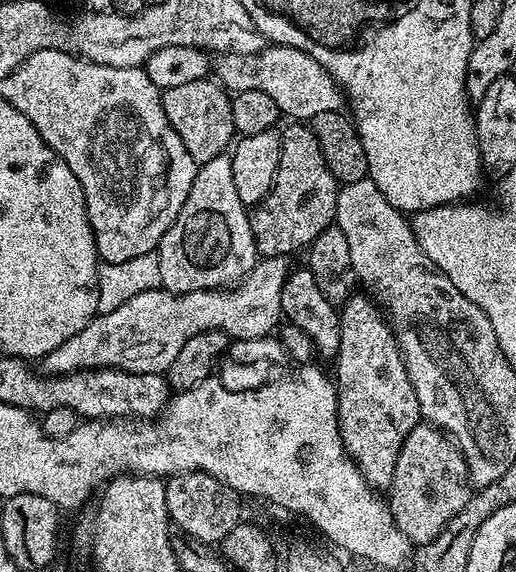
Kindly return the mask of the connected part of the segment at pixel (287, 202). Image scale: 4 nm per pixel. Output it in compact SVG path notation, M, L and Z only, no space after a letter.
M291 123L281 133L281 159L277 167L277 175L273 179L273 187L269 195L250 210L251 230L255 240L255 252L260 258L287 257L298 249L306 250L321 235L321 231L332 228L337 207L337 195L340 184L325 165L325 155L321 153L321 143L317 143L317 135L313 135L310 124Z

